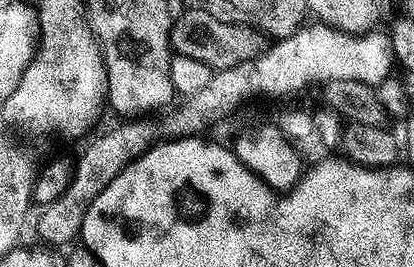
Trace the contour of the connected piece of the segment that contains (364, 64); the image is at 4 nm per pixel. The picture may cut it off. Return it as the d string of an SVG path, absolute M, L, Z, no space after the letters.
M321 21L303 25L296 34L267 46L265 53L260 57L237 63L223 71L213 72L208 85L204 85L200 93L185 96L181 100L182 104L179 102L161 116L162 127L154 120L157 118L134 117L129 121L119 122L122 123L119 127L96 136L83 149L82 156L77 156L72 185L68 185L68 189L64 189L64 193L60 193L56 201L41 208L42 216L38 219L38 235L43 239L41 242L58 249L65 248L65 243L73 244L82 234L84 217L92 201L96 201L96 197L104 193L107 185L133 159L139 159L156 143L201 136L213 123L218 123L225 115L232 114L241 103L246 103L249 99L258 99L261 95L266 99L274 99L277 95L290 95L293 91L304 90L306 83L312 82L313 79L360 81L377 85L391 78L393 71L390 70L395 70L395 67L394 50L385 30L375 29L367 31L364 35L345 35Z

